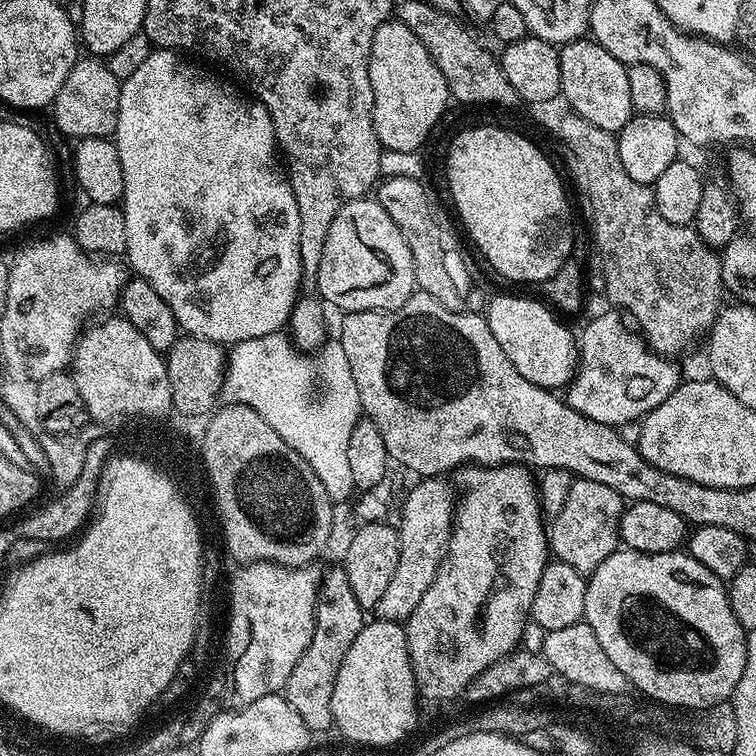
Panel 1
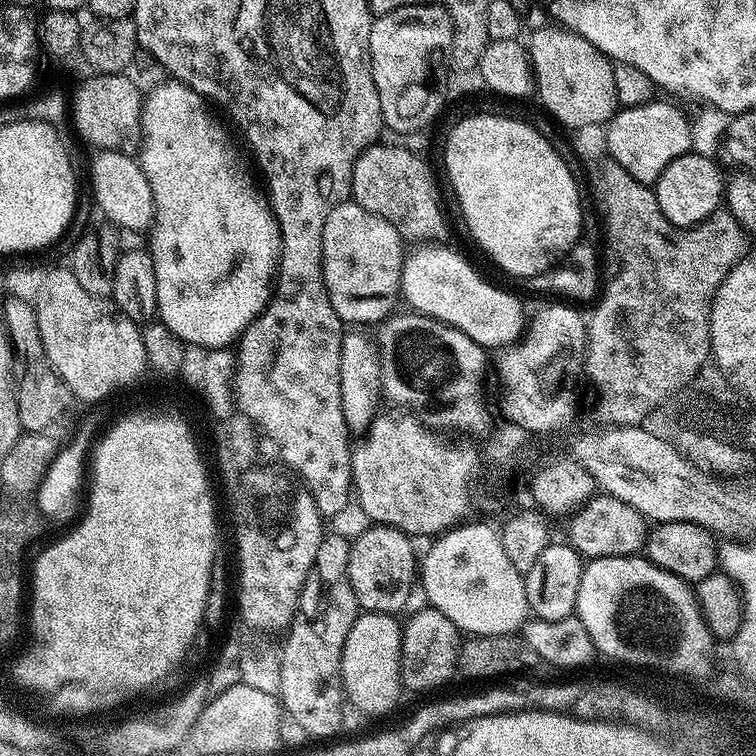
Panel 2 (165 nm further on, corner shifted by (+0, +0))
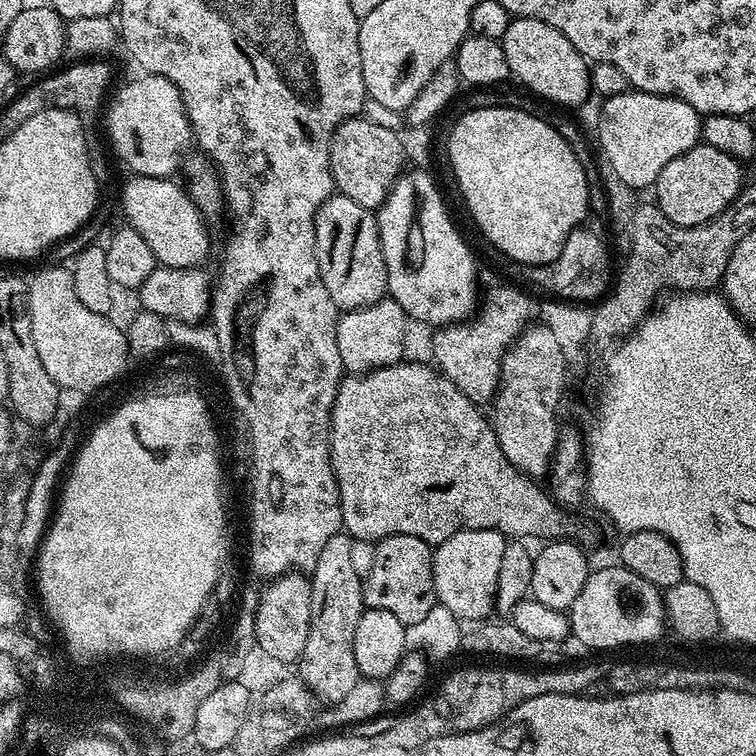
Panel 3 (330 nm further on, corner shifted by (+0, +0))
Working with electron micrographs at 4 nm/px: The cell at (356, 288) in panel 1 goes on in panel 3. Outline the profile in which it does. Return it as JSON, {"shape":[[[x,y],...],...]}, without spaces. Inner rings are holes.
{"shape":[[[333,194],[316,215],[316,261],[322,282],[326,282],[326,291],[337,310],[365,308],[385,299],[388,275],[373,209],[363,208],[350,198]]]}

